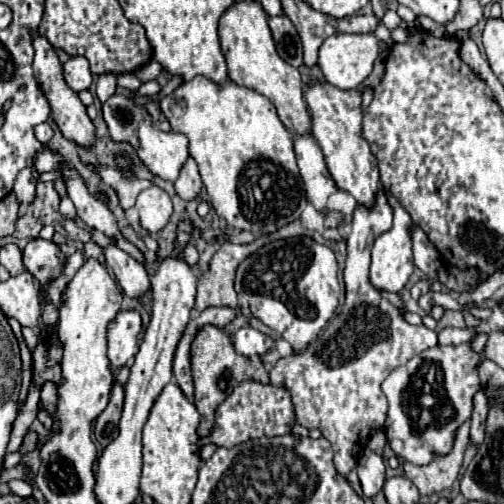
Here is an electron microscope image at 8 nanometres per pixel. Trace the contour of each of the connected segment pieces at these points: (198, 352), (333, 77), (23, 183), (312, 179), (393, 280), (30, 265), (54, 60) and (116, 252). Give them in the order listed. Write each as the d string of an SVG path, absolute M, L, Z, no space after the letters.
M203 326L197 332L197 338L193 338L191 346L191 370L193 370L193 382L195 382L195 406L201 414L201 422L197 428L197 436L205 438L213 428L213 416L217 406L233 392L233 388L243 380L257 380L267 384L269 374L265 368L257 368L251 364L247 356L241 356L235 352L229 334L217 326Z
M335 34L319 48L319 68L325 80L341 90L355 90L371 74L377 58L377 38L373 34Z
M23 168L23 170L17 174L13 192L17 194L17 200L19 200L21 204L29 204L29 202L35 198L35 184L37 184L37 180L35 180L31 168Z
M311 132L307 134L295 134L293 136L293 146L297 154L297 164L301 170L301 178L305 184L307 200L319 210L325 212L327 198L337 192L337 186L325 166L325 156L317 140L313 138Z
M385 190L385 196L389 198L389 206L393 206L393 228L385 234L381 234L375 244L373 244L373 252L371 252L371 270L369 270L369 282L377 288L377 290L387 290L387 292L401 292L405 288L405 284L409 282L409 276L413 274L415 266L413 266L413 254L411 254L411 238L409 238L409 228L413 226L411 216L403 210L403 206L397 202L397 198Z
M43 238L29 240L29 244L23 250L23 264L37 282L45 282L43 278L59 278L63 274L65 260L67 256L61 252L61 248L55 242Z
M37 36L33 40L33 46L35 46L35 60L33 60L33 70L35 70L35 76L37 76L37 82L41 86L41 90L45 92L49 104L51 104L51 112L53 112L53 120L55 124L59 126L61 134L75 142L77 146L85 146L85 148L91 148L93 142L95 142L95 126L91 122L91 118L87 116L87 108L85 104L79 100L79 96L69 90L69 86L65 84L63 80L63 66L53 50L53 46L43 38L43 36Z
M115 242L105 246L103 254L105 254L107 266L113 270L119 286L123 288L123 292L127 296L137 298L149 290L149 286L151 286L149 276L147 276L147 270L141 262L137 262L129 254L125 254L125 250L121 250Z

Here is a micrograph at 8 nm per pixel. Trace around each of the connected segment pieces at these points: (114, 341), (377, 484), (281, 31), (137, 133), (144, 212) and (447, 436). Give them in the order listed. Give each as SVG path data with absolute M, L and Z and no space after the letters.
M119 312L117 320L109 326L109 352L107 358L113 370L125 366L137 354L137 334L141 330L141 316L139 312Z
M367 448L363 452L363 456L359 458L357 472L359 472L361 486L363 486L363 494L367 498L375 498L383 490L383 482L385 482L385 464L383 464L383 458Z
M287 16L269 18L269 28L273 32L273 40L277 44L277 54L291 66L299 68L303 64L303 50L301 40Z
M113 94L105 104L103 104L103 118L107 122L109 128L109 136L113 142L129 142L137 154L137 158L159 178L163 180L171 180L175 182L179 176L181 166L185 164L185 160L189 158L189 150L187 144L189 140L183 134L175 134L175 132L161 132L153 120L151 114L135 104L135 100L127 94Z
M155 184L139 194L135 208L139 210L141 226L151 234L159 232L167 224L167 220L173 212L169 194L165 190L161 190L159 186L155 186Z
M469 344L461 346L435 346L429 350L423 350L421 354L413 356L405 366L399 366L385 378L383 392L389 400L389 412L385 422L385 434L391 450L401 456L407 462L413 462L417 466L425 466L433 462L435 456L445 456L449 450L453 450L453 438L457 432L457 426L467 422L473 414L473 394L481 390L479 380L479 362L481 356L475 354Z

